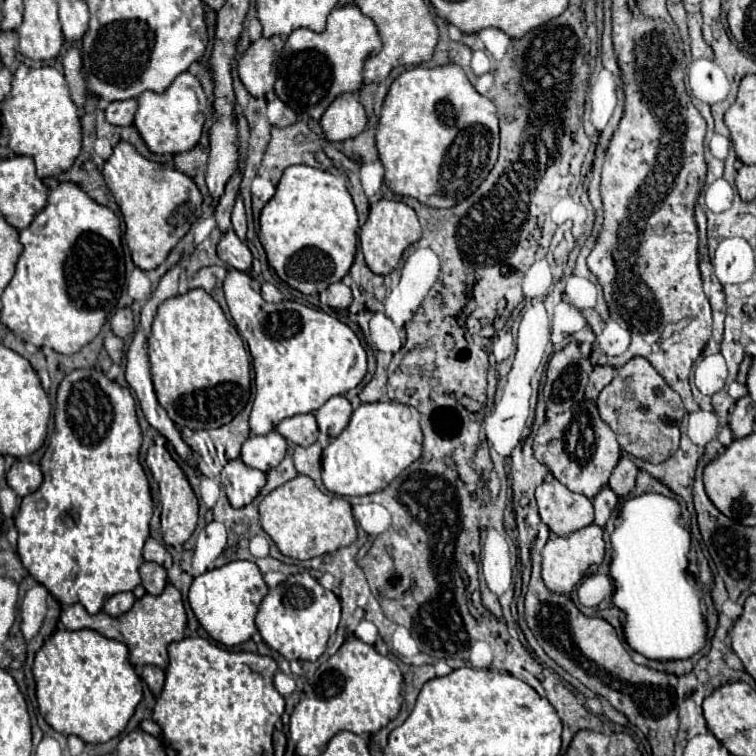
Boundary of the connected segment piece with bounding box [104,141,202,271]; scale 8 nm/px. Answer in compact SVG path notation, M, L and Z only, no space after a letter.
M120 141L104 165L104 181L120 205L126 223L126 243L136 267L150 271L156 269L174 245L188 233L190 225L198 219L202 207L202 193L194 179L178 169L170 169L158 161L150 161L136 151L128 141Z

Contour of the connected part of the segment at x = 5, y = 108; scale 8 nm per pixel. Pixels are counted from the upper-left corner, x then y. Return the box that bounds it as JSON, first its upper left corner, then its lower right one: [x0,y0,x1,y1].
[2,65,82,177]

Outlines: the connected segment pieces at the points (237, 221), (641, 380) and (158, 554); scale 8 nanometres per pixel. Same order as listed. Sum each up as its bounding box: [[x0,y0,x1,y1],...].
[[232,195,246,241],[598,357,684,463],[144,537,172,569]]

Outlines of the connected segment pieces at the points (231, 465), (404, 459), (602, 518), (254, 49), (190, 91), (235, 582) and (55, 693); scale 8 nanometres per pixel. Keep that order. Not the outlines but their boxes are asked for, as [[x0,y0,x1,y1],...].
[[220,459,266,509],[322,401,422,495],[592,485,618,527],[238,35,284,97],[134,71,208,155],[188,561,268,647],[32,629,142,743]]

